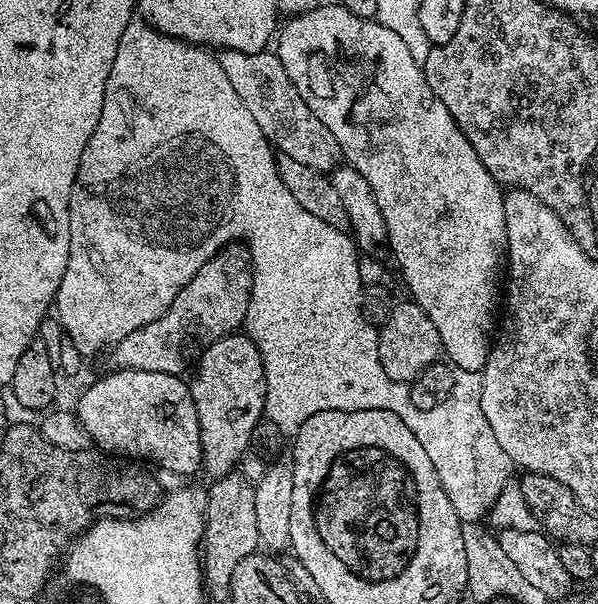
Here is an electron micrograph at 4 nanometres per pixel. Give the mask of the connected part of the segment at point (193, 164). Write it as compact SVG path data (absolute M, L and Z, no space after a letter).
M134 19L122 31L122 39L118 39L118 51L114 55L114 63L110 67L110 75L106 79L106 91L102 99L102 119L98 119L98 127L94 127L94 135L90 135L90 143L86 143L86 151L80 156L78 175L74 179L72 194L68 196L68 210L70 211L70 259L66 263L66 275L62 275L62 283L56 292L54 302L54 316L59 319L64 328L64 336L78 349L82 357L91 359L103 345L115 346L126 334L135 329L146 327L146 323L154 323L174 303L178 291L198 275L198 271L210 260L215 253L233 244L237 239L246 242L248 252L262 251L268 261L268 301L264 301L264 309L260 309L260 321L252 321L252 330L246 333L257 345L261 353L262 367L265 369L265 403L263 416L273 421L274 426L285 435L295 435L310 419L310 415L318 415L318 411L394 411L414 436L418 443L426 447L426 455L430 455L430 463L434 463L434 471L438 471L438 479L450 499L454 503L454 511L464 523L480 523L489 516L495 501L499 497L505 484L510 481L508 472L514 469L513 463L498 447L498 439L490 431L486 423L486 415L482 415L482 379L480 373L471 373L465 369L456 369L452 396L446 402L446 408L437 407L430 411L418 411L408 394L409 386L402 381L390 379L386 371L382 371L382 363L378 359L378 339L380 338L377 326L369 323L364 317L360 307L362 284L359 279L358 250L349 234L342 229L330 227L318 215L310 215L298 202L294 195L286 191L286 183L276 170L277 154L273 146L265 137L262 127L254 123L254 115L246 111L242 99L238 99L238 91L226 79L226 71L222 71L219 56L212 57L207 48L199 45L189 45L186 41L179 41L176 37L168 37L159 33L154 26L143 19Z

